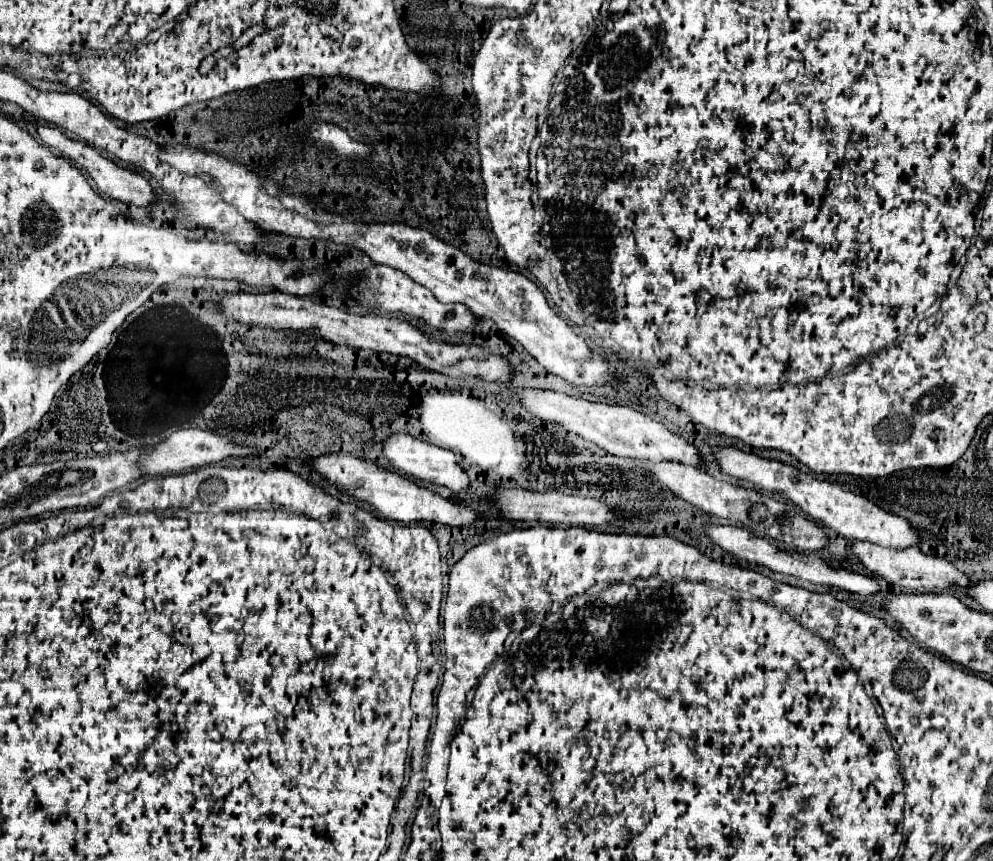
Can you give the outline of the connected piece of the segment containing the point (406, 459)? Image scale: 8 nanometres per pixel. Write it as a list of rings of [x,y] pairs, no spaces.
[[[390,435],[384,441],[382,451],[392,463],[396,463],[398,471],[404,473],[404,475],[412,475],[412,477],[428,481],[428,483],[444,485],[454,493],[460,493],[460,491],[468,489],[468,485],[470,485],[470,479],[468,479],[466,471],[460,467],[458,459],[456,459],[456,455],[452,451],[440,449],[436,445],[430,445],[430,443],[424,443],[424,441],[420,441],[420,439],[412,437],[412,435]]]

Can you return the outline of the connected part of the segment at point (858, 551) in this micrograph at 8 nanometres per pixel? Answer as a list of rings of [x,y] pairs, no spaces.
[[[852,541],[852,549],[854,549],[854,555],[862,561],[862,565],[872,575],[878,575],[878,577],[886,579],[890,585],[898,585],[902,589],[932,591],[932,589],[948,589],[952,585],[968,585],[970,583],[968,577],[962,571],[958,571],[952,563],[948,563],[946,559],[940,559],[940,557],[926,555],[918,547],[898,551],[898,549],[874,545],[870,541]]]

